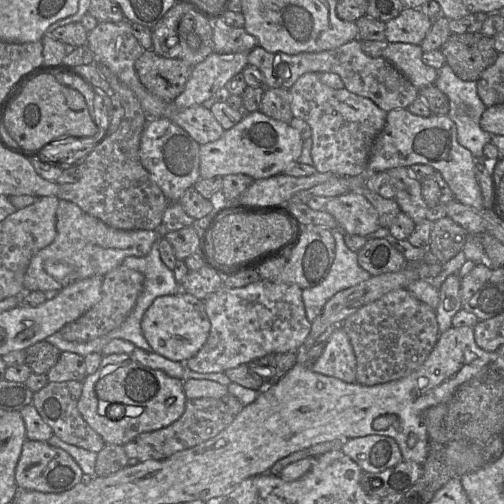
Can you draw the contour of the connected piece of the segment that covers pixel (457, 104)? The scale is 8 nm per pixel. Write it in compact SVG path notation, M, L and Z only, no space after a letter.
M445 64L438 70L435 85L449 99L448 117L457 129L457 140L477 160L484 160L483 148L490 143L492 134L480 126L486 106L477 93L476 81L463 81Z

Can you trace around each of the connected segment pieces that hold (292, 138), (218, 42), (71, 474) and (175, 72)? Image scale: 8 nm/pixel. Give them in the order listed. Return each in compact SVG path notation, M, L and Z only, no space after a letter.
M259 110L249 112L235 126L225 130L218 140L200 146L200 178L228 174L245 174L253 179L268 178L283 173L289 165L298 162L302 148L303 139L296 128L288 123L273 119Z
M224 18L213 22L213 51L226 55L247 52L258 47L258 40L244 28L228 26Z
M27 439L15 469L15 480L19 489L59 493L84 481L85 474L72 456L63 449L51 446L46 441Z
M146 50L135 62L135 70L150 93L163 100L173 101L184 91L193 67Z

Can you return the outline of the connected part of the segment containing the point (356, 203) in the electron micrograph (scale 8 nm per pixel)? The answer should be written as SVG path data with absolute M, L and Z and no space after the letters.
M360 192L331 197L323 210L336 219L344 234L367 236L380 228L376 209Z

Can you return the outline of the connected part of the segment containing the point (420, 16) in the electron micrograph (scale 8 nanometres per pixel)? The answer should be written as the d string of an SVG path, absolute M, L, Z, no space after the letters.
M405 8L398 17L386 22L388 43L420 45L430 31L434 20L419 9Z

